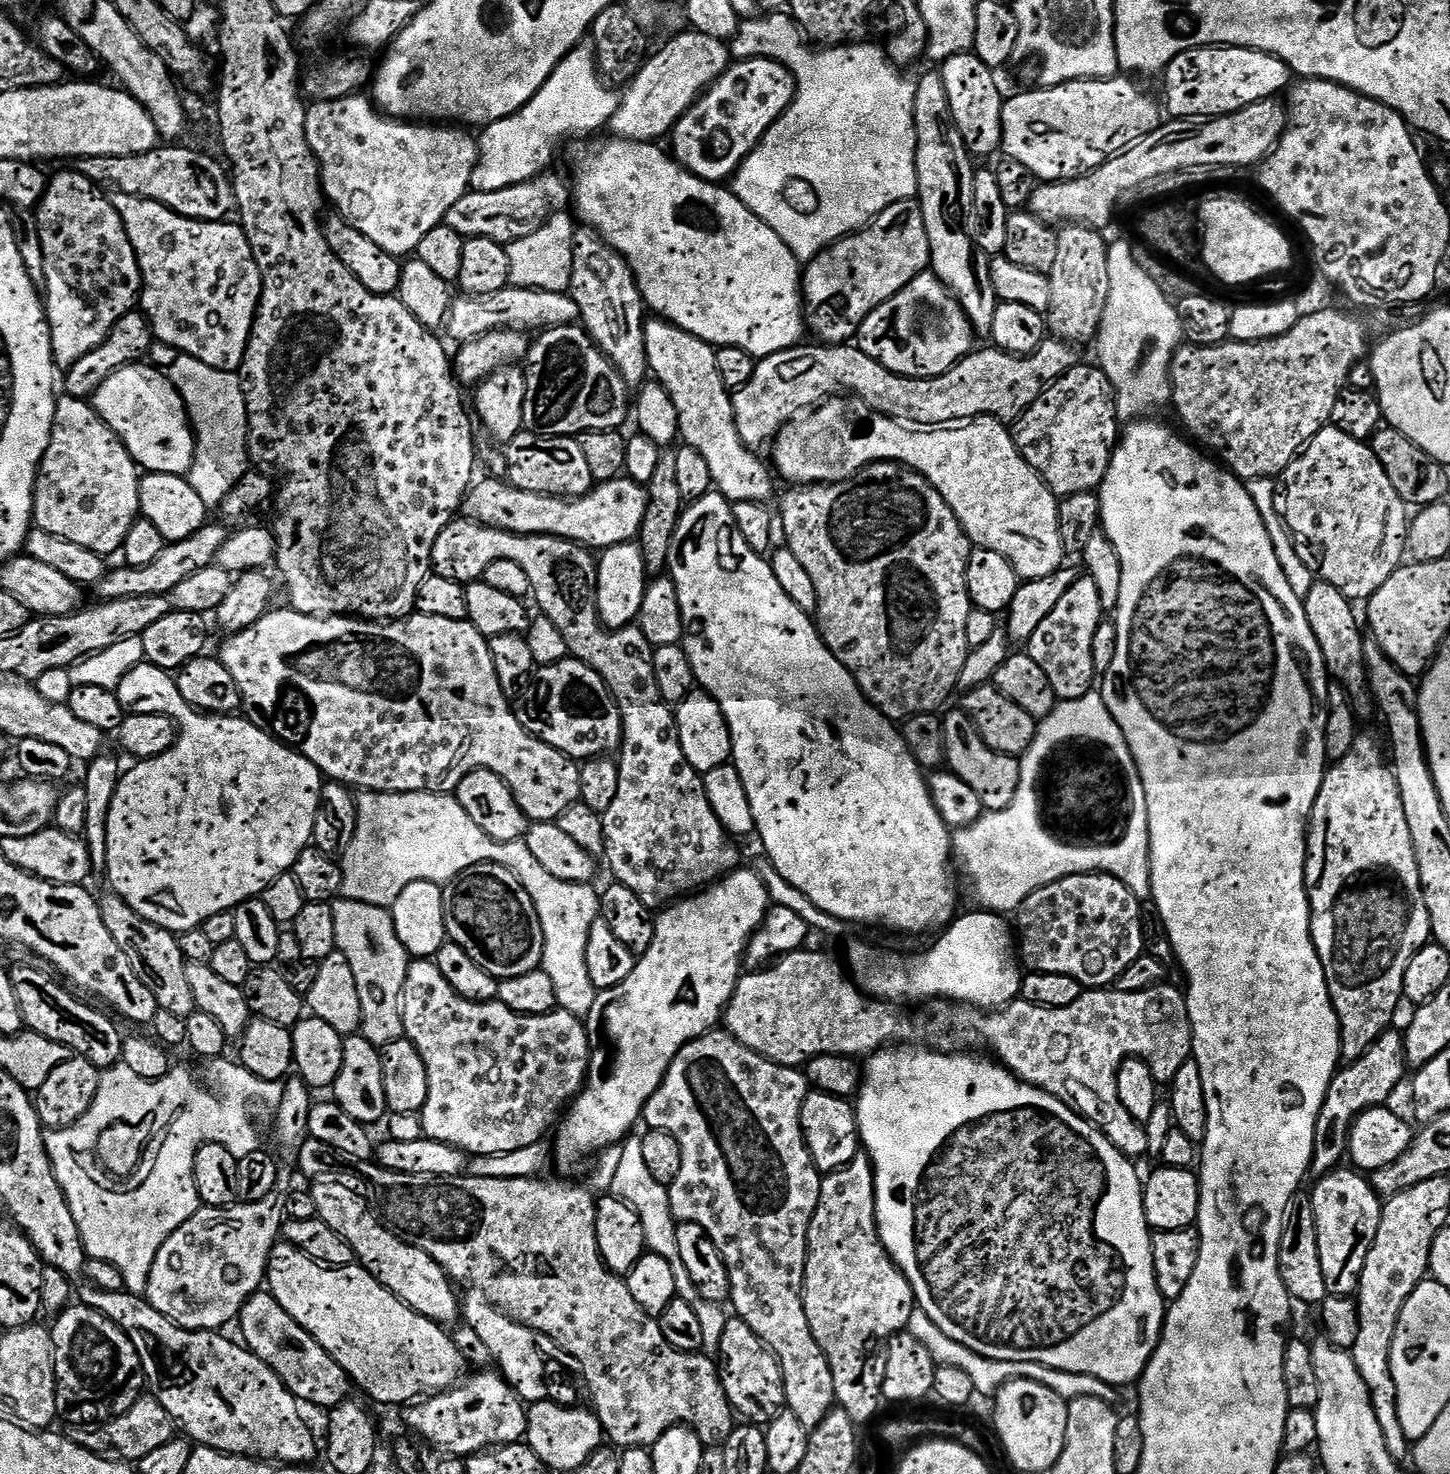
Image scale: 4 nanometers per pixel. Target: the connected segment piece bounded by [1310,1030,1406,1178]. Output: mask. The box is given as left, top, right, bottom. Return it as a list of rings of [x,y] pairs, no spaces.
[[[1389,1030],[1372,1043],[1370,1050],[1362,1054],[1362,1058],[1345,1063],[1332,1077],[1326,1090],[1326,1098],[1322,1102],[1322,1110],[1318,1114],[1318,1122],[1314,1130],[1314,1150],[1312,1151],[1313,1177],[1319,1178],[1335,1172],[1348,1156],[1348,1135],[1352,1132],[1352,1124],[1360,1113],[1378,1108],[1389,1103],[1388,1099],[1396,1092],[1396,1087],[1404,1080],[1406,1061],[1404,1059],[1404,1038],[1399,1031]]]

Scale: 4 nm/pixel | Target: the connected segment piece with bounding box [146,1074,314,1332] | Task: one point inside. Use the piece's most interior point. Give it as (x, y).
(206, 1271)

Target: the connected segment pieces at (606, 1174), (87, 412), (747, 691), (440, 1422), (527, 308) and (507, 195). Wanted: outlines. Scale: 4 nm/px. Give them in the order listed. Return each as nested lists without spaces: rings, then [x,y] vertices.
[[[629,1135],[623,1141],[622,1147],[613,1146],[604,1149],[599,1153],[596,1162],[596,1173],[592,1176],[593,1185],[591,1184],[591,1187],[593,1189],[604,1188],[600,1190],[610,1189],[611,1195],[625,1200],[636,1211],[638,1218],[642,1218],[642,1234],[646,1234],[647,1251],[658,1254],[658,1258],[666,1258],[667,1264],[670,1265],[670,1271],[674,1274],[677,1297],[690,1302],[694,1306],[694,1314],[698,1314],[699,1322],[702,1325],[703,1355],[715,1357],[720,1351],[722,1334],[725,1333],[726,1322],[730,1319],[729,1313],[724,1313],[726,1310],[724,1304],[715,1304],[702,1298],[698,1294],[694,1282],[690,1282],[690,1273],[687,1272],[686,1265],[682,1263],[682,1254],[678,1254],[678,1230],[676,1229],[678,1222],[670,1210],[668,1185],[658,1182],[658,1178],[654,1178],[654,1174],[650,1174],[649,1168],[646,1167],[646,1157],[642,1155],[640,1136]]]
[[[67,394],[61,395],[54,410],[50,446],[46,446],[40,467],[36,469],[36,488],[32,491],[35,527],[46,530],[46,534],[58,534],[58,538],[66,538],[66,542],[86,546],[86,550],[94,550],[99,556],[111,557],[111,552],[119,553],[123,549],[130,526],[141,519],[141,479],[142,472],[136,461],[91,403]]]
[[[707,492],[701,500],[691,501],[681,512],[676,536],[672,539],[670,575],[676,583],[685,622],[682,647],[690,658],[697,685],[715,698],[726,718],[732,735],[731,763],[736,765],[742,786],[746,786],[746,798],[750,798],[750,810],[754,810],[755,835],[760,836],[764,843],[763,855],[774,866],[774,870],[778,870],[778,874],[782,874],[782,878],[786,878],[794,890],[802,890],[802,894],[806,894],[806,898],[810,898],[818,910],[839,920],[853,920],[856,924],[881,924],[892,932],[935,933],[947,928],[958,912],[956,884],[952,881],[953,833],[930,794],[925,769],[921,768],[908,749],[903,731],[864,697],[864,691],[856,685],[856,679],[824,645],[813,617],[798,610],[798,606],[786,598],[786,590],[778,586],[778,578],[774,578],[771,563],[746,546],[746,538],[742,538],[742,530],[738,530],[734,522],[732,504],[719,492]]]
[[[484,1370],[472,1374],[468,1381],[457,1383],[446,1392],[421,1399],[411,1406],[405,1407],[404,1424],[421,1441],[427,1442],[437,1450],[443,1450],[452,1456],[467,1458],[476,1452],[485,1452],[488,1448],[500,1448],[504,1444],[519,1444],[528,1434],[528,1408],[516,1391],[510,1387],[496,1370]]]
[[[509,286],[498,290],[498,294],[457,295],[453,299],[452,309],[448,312],[446,332],[449,332],[456,342],[463,342],[478,338],[487,332],[496,332],[500,328],[547,330],[561,328],[567,324],[575,325],[579,319],[578,302],[574,302],[574,298],[567,291],[551,292],[544,289]]]
[[[545,174],[521,184],[510,184],[503,188],[469,190],[446,214],[444,223],[450,230],[458,230],[465,238],[477,236],[490,238],[494,242],[509,246],[514,241],[534,234],[544,223],[570,204],[570,184],[560,176]]]

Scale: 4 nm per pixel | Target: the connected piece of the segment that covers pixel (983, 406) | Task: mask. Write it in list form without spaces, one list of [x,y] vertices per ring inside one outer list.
[[[1045,338],[1028,356],[1013,356],[1010,352],[1001,352],[995,346],[987,346],[981,352],[969,352],[946,374],[935,376],[933,380],[915,380],[886,370],[859,346],[821,346],[812,342],[809,348],[804,347],[787,348],[778,354],[757,359],[754,378],[750,378],[746,386],[732,392],[734,418],[747,448],[767,449],[785,424],[797,419],[805,410],[811,410],[841,394],[851,394],[865,400],[874,411],[912,426],[952,426],[957,422],[971,422],[978,416],[994,416],[997,420],[1015,422],[1055,380],[1062,378],[1062,374],[1075,368],[1078,363],[1077,349],[1073,345],[1063,340]]]

